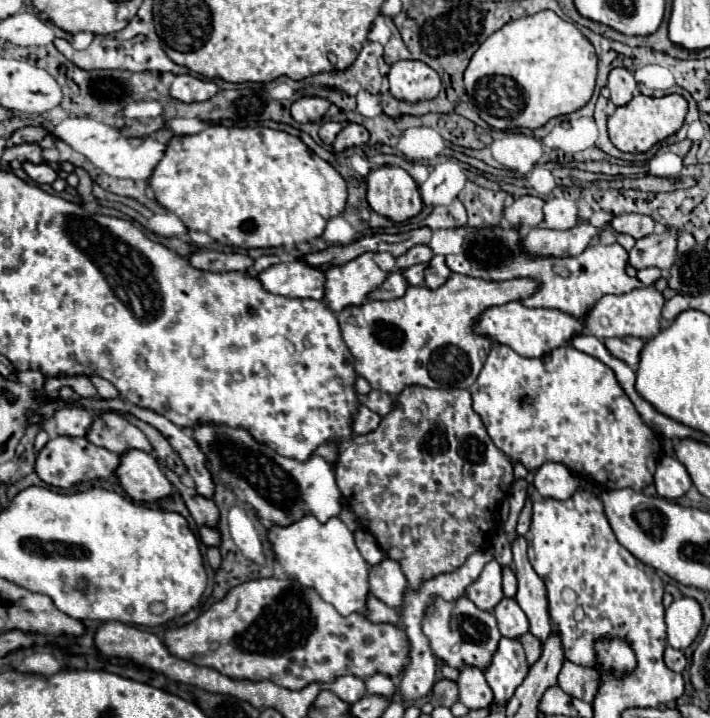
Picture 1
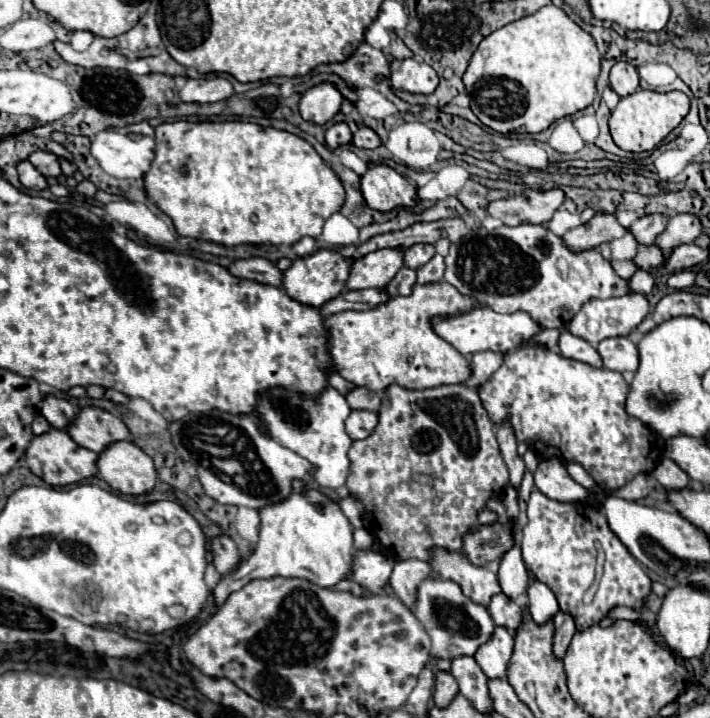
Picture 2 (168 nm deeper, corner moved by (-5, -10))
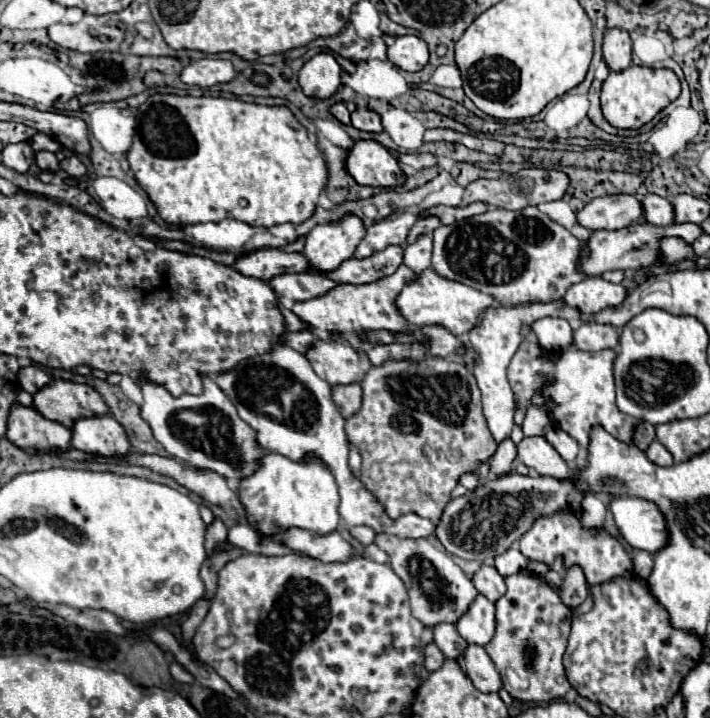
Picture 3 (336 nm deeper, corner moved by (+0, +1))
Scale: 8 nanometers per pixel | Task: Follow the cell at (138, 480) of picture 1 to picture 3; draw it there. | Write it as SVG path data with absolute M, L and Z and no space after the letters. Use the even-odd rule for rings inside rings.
M111 415L81 417L71 425L71 447L85 453L101 453L111 457L113 453L127 453L131 449L125 429Z

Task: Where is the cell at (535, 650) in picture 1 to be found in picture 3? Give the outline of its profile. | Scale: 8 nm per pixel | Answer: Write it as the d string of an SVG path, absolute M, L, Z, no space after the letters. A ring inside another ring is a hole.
M521 571L505 577L507 591L495 603L495 635L485 645L487 655L493 659L501 675L503 689L513 699L521 701L553 701L561 699L571 683L563 667L563 653L567 647L573 609L565 605L559 591L553 589L541 575Z

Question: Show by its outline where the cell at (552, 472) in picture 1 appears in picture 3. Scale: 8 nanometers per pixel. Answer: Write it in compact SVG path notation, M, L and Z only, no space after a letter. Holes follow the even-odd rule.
M523 437L517 445L517 457L539 475L549 475L557 479L575 477L575 467L567 465L545 437Z

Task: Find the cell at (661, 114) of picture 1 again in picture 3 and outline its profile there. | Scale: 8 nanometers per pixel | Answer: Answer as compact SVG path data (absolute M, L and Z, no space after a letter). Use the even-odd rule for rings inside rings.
M631 63L623 71L611 71L601 87L601 109L605 119L619 129L639 129L681 93L677 75L671 69L651 69Z

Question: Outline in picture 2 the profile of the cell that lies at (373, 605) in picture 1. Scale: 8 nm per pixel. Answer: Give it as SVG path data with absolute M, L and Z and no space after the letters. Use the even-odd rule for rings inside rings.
M342 580L342 584L336 584L334 588L336 588L336 590L350 592L350 594L354 594L354 596L362 596L362 594L364 594L364 588L362 588L358 582L354 582L354 580Z

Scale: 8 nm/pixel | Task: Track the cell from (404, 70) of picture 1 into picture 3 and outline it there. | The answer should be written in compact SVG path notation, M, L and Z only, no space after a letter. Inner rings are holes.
M417 35L395 37L395 43L387 49L387 57L403 71L419 71L429 61L427 43Z

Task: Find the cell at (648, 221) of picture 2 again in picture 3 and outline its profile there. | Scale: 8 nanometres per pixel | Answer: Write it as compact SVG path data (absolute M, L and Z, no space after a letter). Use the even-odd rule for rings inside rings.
M645 195L641 203L643 203L647 223L659 225L659 227L667 227L673 223L675 211L673 211L673 205L669 199L659 197L659 195Z

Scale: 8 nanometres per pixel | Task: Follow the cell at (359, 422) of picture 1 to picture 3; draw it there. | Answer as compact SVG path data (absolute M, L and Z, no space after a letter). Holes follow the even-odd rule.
M349 383L349 385L333 385L331 387L333 401L339 409L339 413L349 419L357 409L361 407L361 385L359 383Z

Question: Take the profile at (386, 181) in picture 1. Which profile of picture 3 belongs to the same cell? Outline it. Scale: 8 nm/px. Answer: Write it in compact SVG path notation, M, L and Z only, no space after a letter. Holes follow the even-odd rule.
M373 139L355 141L345 159L345 169L361 185L397 187L405 181L399 161Z

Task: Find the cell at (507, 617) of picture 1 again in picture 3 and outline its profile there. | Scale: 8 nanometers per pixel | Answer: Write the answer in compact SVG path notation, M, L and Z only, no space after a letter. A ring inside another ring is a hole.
M481 565L473 577L471 577L475 589L485 595L489 601L497 601L497 597L501 597L501 593L505 593L505 581L503 577L497 573L495 567L491 565Z

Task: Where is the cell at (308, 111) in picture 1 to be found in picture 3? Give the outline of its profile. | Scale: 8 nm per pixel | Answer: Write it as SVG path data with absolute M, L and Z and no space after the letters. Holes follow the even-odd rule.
M317 53L301 67L299 85L305 95L327 99L341 85L341 67L331 53Z

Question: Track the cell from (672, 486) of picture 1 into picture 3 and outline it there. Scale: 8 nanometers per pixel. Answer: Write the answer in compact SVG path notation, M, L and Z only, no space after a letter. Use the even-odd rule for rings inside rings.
M653 441L649 447L647 447L647 451L645 451L645 455L649 457L649 461L653 461L655 465L663 465L663 467L669 467L671 463L673 463L673 457L671 457L671 453L659 443L659 441Z

